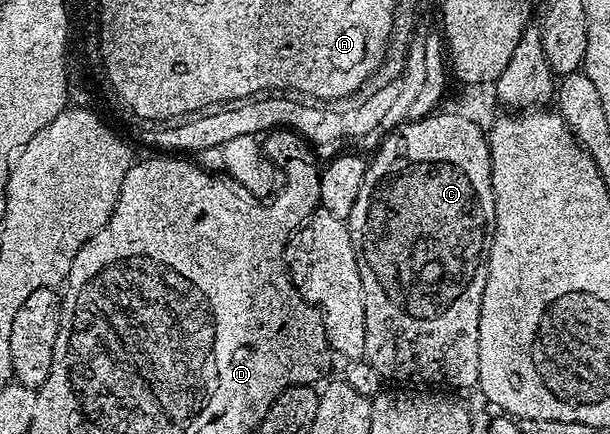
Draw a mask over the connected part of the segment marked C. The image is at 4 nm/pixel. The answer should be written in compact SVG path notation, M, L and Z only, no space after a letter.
M433 112L424 118L417 118L414 121L405 121L402 125L395 127L381 139L380 145L373 151L374 159L369 159L364 176L364 184L360 184L360 196L356 196L356 205L352 208L348 219L350 235L354 251L358 257L358 267L360 268L360 284L364 288L364 324L366 325L366 353L364 355L367 362L380 372L380 376L390 384L421 384L426 388L446 388L451 386L454 390L466 390L477 387L480 376L480 304L484 300L484 284L488 280L488 260L490 259L490 245L494 239L494 229L496 228L496 200L494 199L494 189L492 188L492 168L490 159L490 140L485 129L481 130L476 123L466 114L448 115L443 112Z

